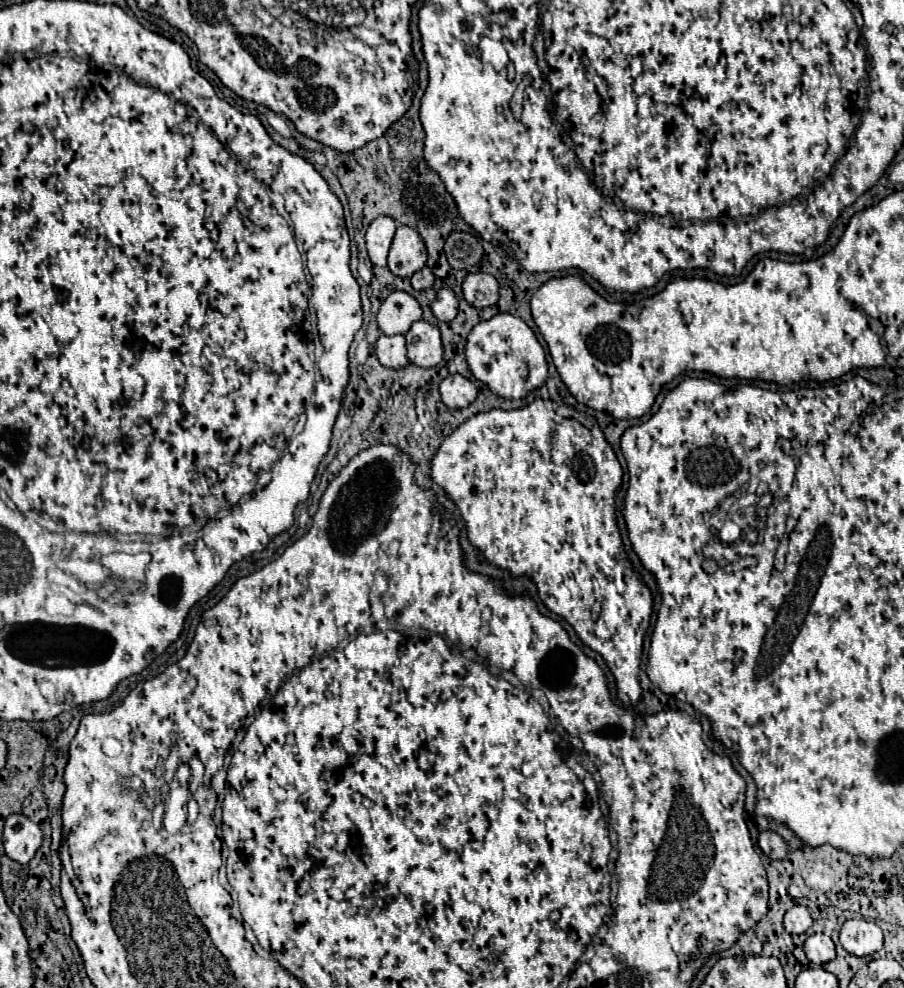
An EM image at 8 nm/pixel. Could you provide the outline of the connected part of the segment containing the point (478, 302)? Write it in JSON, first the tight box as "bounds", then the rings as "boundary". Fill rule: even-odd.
{"bounds":[462,272,500,308],"boundary":[[[478,272],[478,274],[468,274],[462,284],[462,292],[468,304],[476,308],[486,308],[494,306],[500,298],[500,284],[492,274]]]}

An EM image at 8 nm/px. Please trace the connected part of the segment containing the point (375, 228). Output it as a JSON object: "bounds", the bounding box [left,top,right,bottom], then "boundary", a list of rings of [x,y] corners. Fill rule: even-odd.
{"bounds":[366,216,396,266],"boundary":[[[378,216],[366,230],[366,248],[374,264],[386,266],[388,250],[396,232],[396,222],[390,216]]]}

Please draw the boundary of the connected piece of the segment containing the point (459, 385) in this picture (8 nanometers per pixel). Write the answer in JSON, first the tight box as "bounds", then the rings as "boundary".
{"bounds":[440,374,478,408],"boundary":[[[452,374],[442,380],[440,396],[448,408],[466,408],[476,400],[478,388],[462,374]]]}

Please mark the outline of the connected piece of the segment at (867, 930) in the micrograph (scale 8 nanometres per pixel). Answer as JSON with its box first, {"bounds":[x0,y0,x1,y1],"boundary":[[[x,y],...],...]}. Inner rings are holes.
{"bounds":[840,918,882,956],"boundary":[[[864,918],[846,920],[840,930],[840,942],[852,956],[870,956],[882,948],[882,930]]]}

